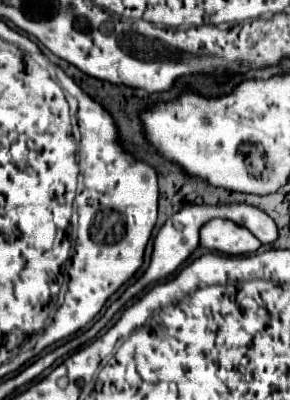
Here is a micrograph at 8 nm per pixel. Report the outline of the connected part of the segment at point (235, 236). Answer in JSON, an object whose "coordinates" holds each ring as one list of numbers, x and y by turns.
{"coordinates":[[212,218,200,230,200,244,208,250,216,250,230,256,254,254,260,248,260,242,244,226,238,226,230,220]]}

